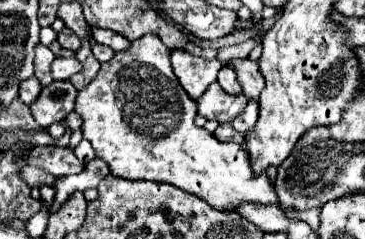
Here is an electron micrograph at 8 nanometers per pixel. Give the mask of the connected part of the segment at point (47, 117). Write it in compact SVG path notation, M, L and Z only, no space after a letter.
M53 81L49 87L43 87L37 101L31 105L31 113L41 127L49 127L57 121L63 121L75 107L77 89L69 81Z

